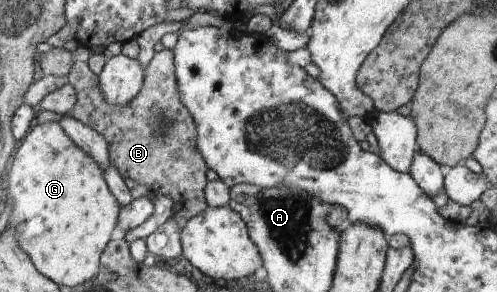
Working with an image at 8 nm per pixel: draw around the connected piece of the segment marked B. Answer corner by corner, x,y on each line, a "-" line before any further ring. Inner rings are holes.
87,45
74,51
76,62
69,75
69,83
75,88
78,100
68,115
97,130
108,142
110,159
119,168
123,178
131,178
136,184
148,187
151,194
163,194
173,201
172,217
181,230
191,218
208,209
205,188
207,168
197,144
197,125
189,108
181,100
181,90
176,78
173,50
155,52
147,66
145,90
140,90
129,104
115,106
105,100
100,76
89,67
92,52

